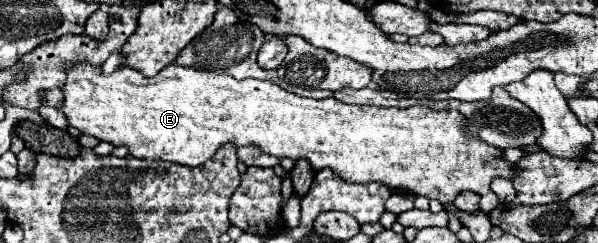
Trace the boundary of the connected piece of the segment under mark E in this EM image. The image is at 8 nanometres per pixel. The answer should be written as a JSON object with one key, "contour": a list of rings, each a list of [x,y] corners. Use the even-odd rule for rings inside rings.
{"contour":[[[87,63],[69,69],[67,75],[69,77],[63,85],[65,103],[61,111],[67,115],[71,127],[77,127],[81,133],[93,135],[115,147],[123,145],[137,159],[161,159],[197,167],[225,145],[233,145],[235,149],[253,145],[261,149],[261,153],[279,159],[289,157],[295,163],[299,159],[307,159],[315,171],[329,167],[349,183],[379,181],[387,187],[405,187],[427,199],[439,199],[443,205],[451,203],[457,193],[469,189],[481,195],[483,213],[491,213],[497,207],[497,197],[489,187],[491,179],[513,177],[511,163],[501,159],[501,151],[497,147],[483,143],[473,133],[465,133],[465,119],[457,111],[433,111],[425,105],[407,109],[347,105],[333,97],[299,97],[265,79],[237,81],[229,75],[179,65],[167,65],[151,79],[129,67],[121,67],[113,75],[105,77],[99,67],[91,67]]]}

